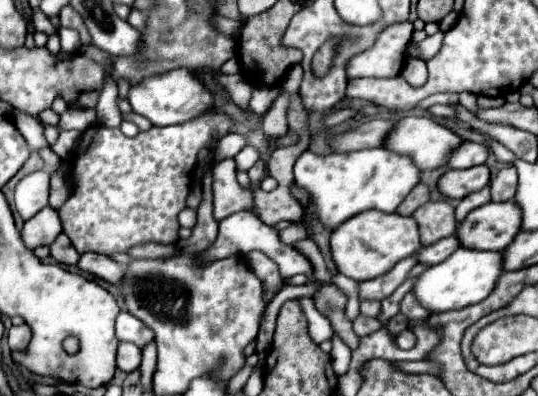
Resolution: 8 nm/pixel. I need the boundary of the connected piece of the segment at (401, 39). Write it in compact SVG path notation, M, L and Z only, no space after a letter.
M412 22L386 26L378 34L376 44L352 56L352 60L346 62L348 80L362 76L372 76L372 78L398 76L406 62L406 48L412 42L412 32L414 32Z

